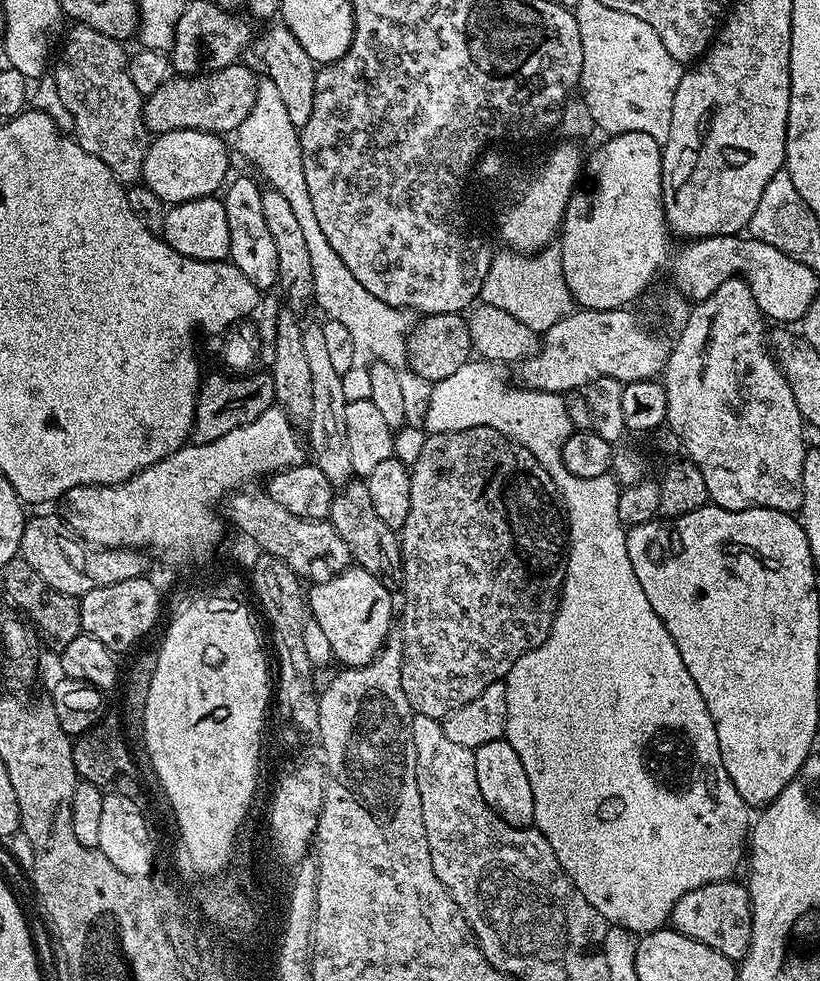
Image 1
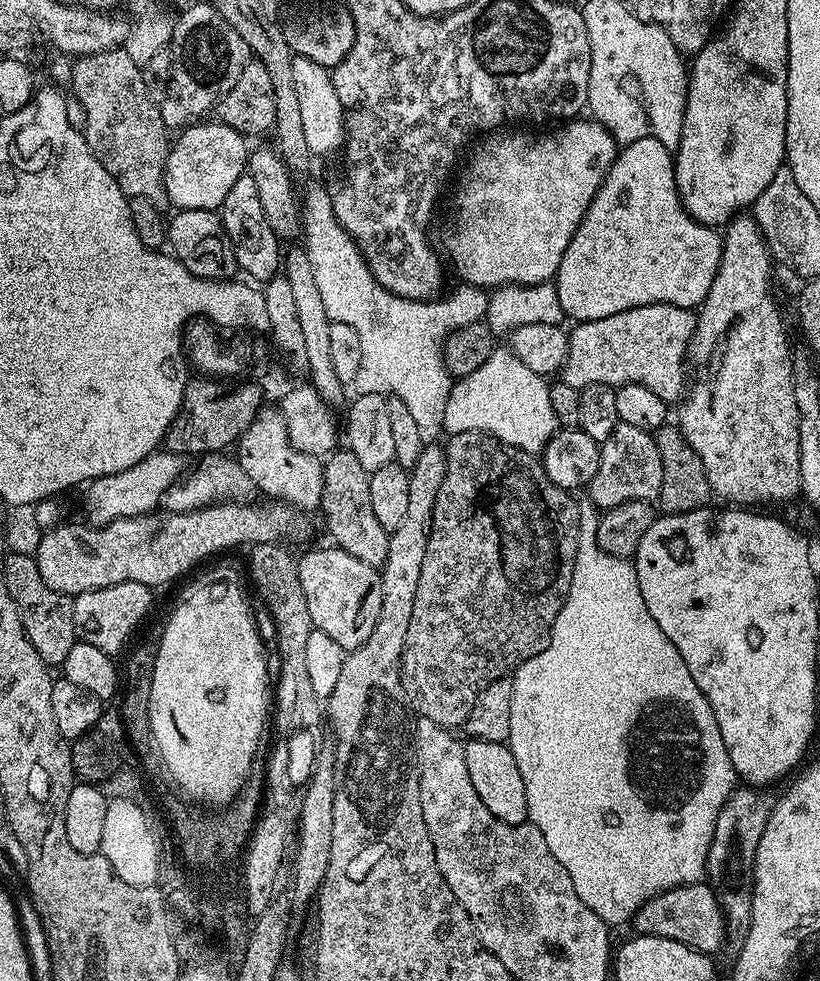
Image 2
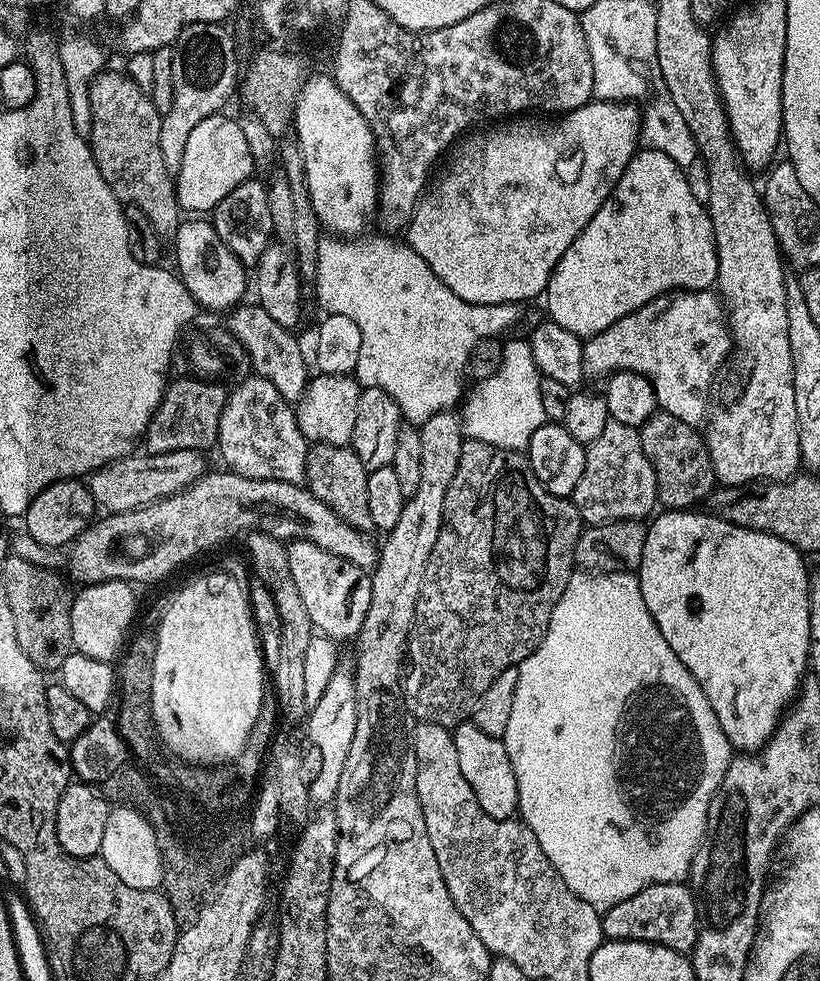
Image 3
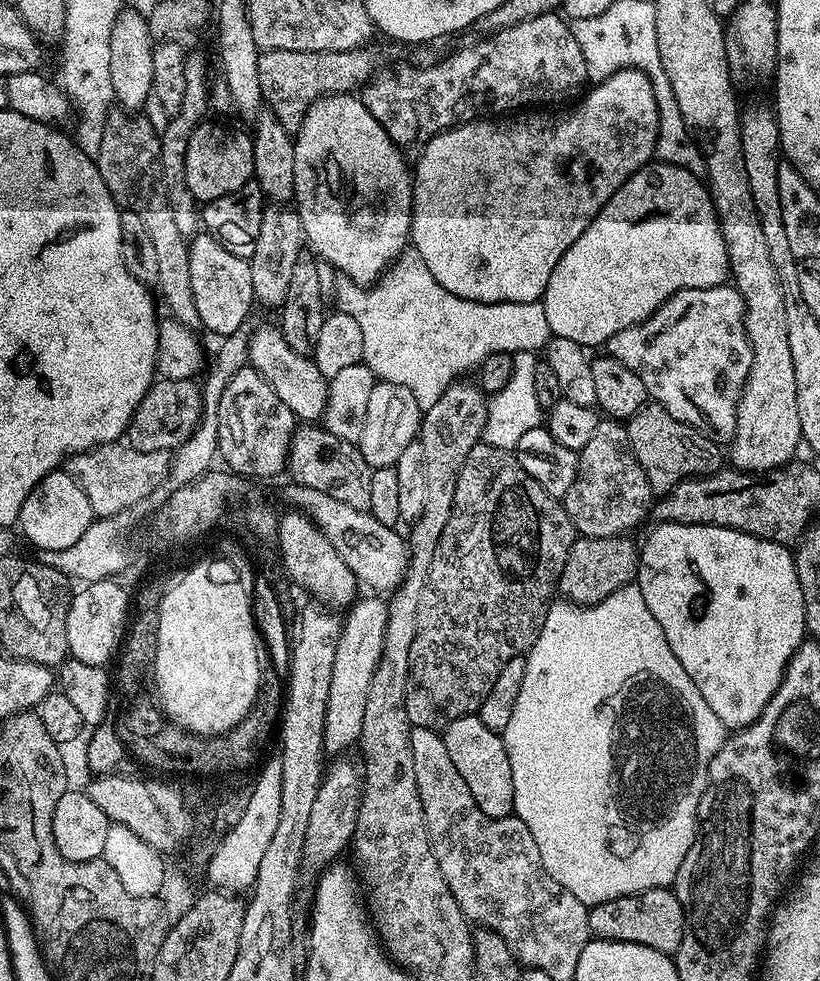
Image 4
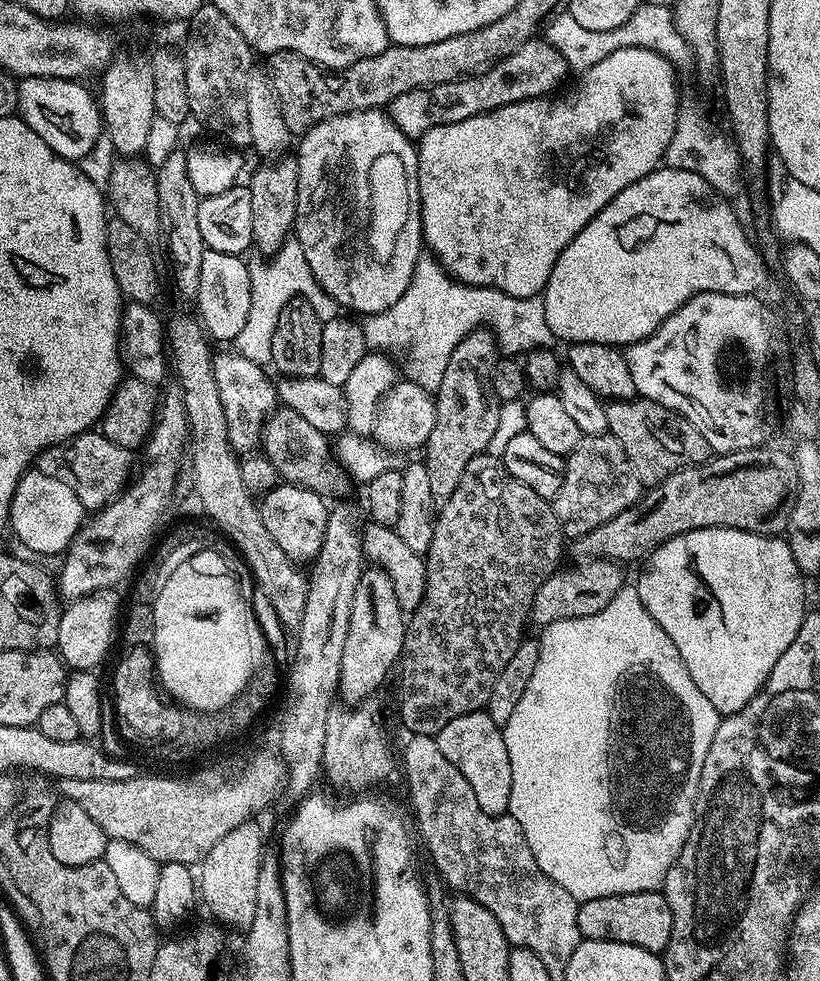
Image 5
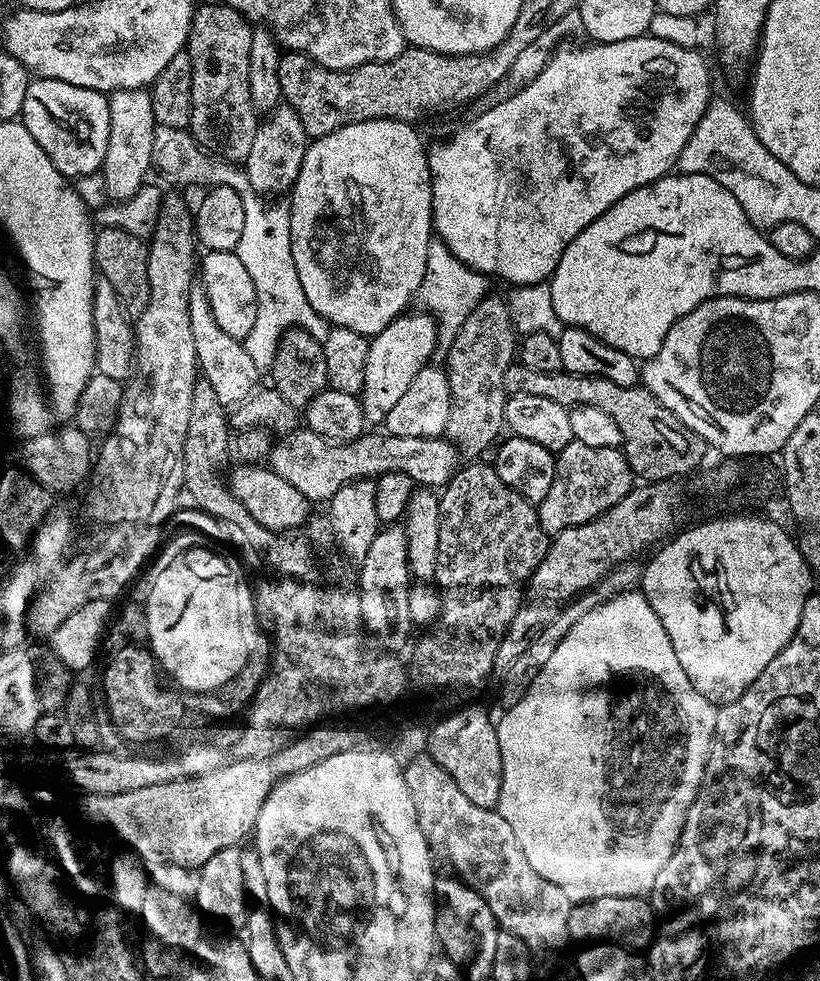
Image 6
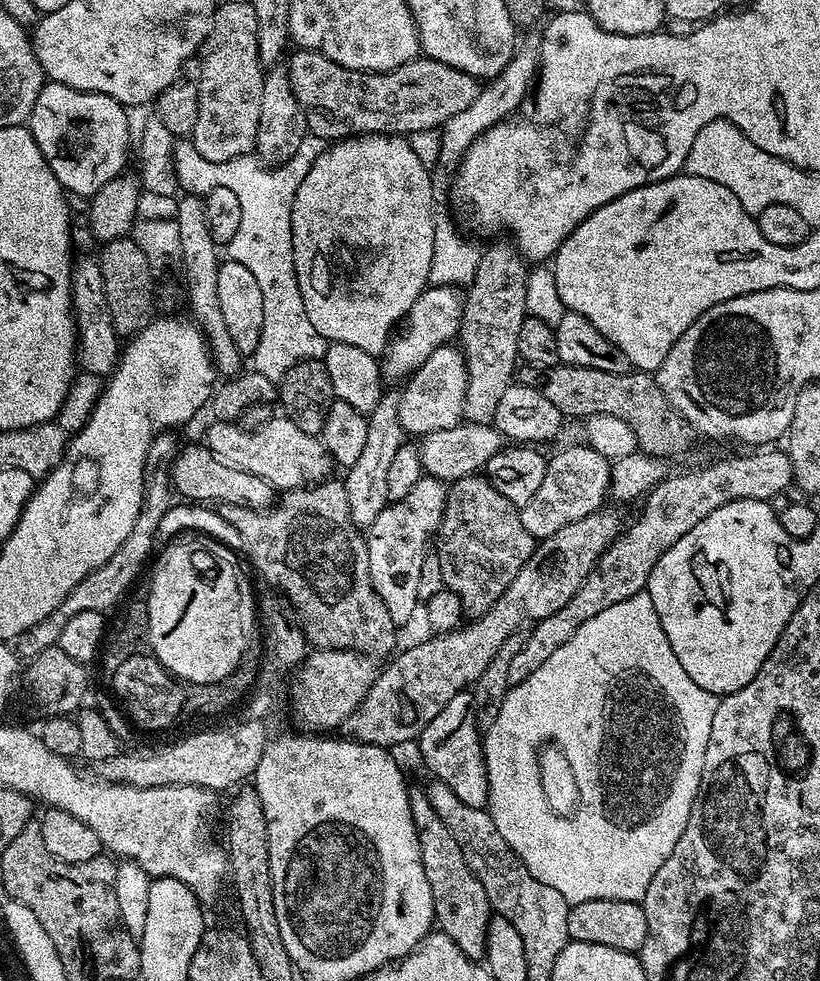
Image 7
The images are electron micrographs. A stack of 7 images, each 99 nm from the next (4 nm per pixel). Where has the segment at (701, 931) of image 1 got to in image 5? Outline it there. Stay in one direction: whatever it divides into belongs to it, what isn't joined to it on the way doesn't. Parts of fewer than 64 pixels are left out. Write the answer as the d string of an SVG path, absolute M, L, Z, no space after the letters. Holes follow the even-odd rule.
M663 891L614 894L606 898L590 898L580 904L578 930L585 940L622 942L663 954L670 942L672 915Z

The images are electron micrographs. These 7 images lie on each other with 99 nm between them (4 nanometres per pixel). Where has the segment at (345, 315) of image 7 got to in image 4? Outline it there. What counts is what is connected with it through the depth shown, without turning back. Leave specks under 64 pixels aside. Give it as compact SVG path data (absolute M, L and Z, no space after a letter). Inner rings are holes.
M337 94L318 98L308 107L306 118L302 122L300 131L295 133L294 139L296 141L294 146L294 190L296 191L294 207L300 215L307 247L309 249L312 247L321 261L324 259L326 263L333 264L340 271L341 277L361 286L375 284L387 272L389 264L404 251L412 234L412 172L409 161L408 164L404 161L405 153L397 148L396 143L386 134L384 127L374 118L374 114L366 110L363 99L356 94Z

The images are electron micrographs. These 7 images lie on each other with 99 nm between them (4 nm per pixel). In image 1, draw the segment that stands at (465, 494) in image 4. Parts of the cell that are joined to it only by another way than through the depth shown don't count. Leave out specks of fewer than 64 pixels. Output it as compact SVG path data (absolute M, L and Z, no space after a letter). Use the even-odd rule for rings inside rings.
M474 426L470 430L454 430L453 432L428 432L422 445L422 450L416 461L410 466L410 515L406 518L403 528L398 532L400 538L400 557L404 563L404 578L402 581L402 593L404 592L404 613L398 616L398 632L404 641L404 657L402 658L402 690L406 694L406 702L410 702L413 713L417 716L429 716L438 721L443 721L454 710L458 710L458 706L466 706L466 702L474 702L474 698L478 698L482 694L482 690L486 690L486 686L490 686L494 682L504 680L508 671L514 666L514 662L518 662L520 656L524 656L530 650L534 650L538 646L542 646L544 639L550 634L552 623L556 617L556 608L560 604L560 590L564 587L564 571L568 565L568 522L563 503L560 499L560 490L556 487L556 483L550 478L550 474L546 474L546 470L542 470L542 466L538 462L538 458L534 458L534 454L530 454L530 450L526 450L518 442L514 442L509 436L504 436L498 430L494 430L490 426Z

